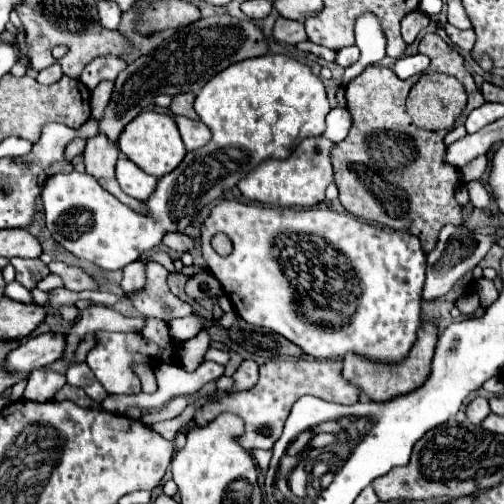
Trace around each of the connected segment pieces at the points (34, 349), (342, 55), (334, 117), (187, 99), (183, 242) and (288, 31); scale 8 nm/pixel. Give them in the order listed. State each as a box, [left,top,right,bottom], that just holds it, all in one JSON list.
[[4,333,64,371],[336,45,360,67],[322,107,352,143],[170,93,196,119],[162,233,194,253],[272,17,306,45]]

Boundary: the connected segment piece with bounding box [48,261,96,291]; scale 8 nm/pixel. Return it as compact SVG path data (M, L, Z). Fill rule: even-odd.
M52 261L50 265L50 273L58 275L64 281L64 287L70 291L84 291L84 289L96 289L96 283L90 275L86 275L82 269L78 267L70 267L66 263L58 263Z

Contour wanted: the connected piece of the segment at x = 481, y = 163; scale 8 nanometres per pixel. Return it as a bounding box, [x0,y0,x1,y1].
[460,155,488,183]

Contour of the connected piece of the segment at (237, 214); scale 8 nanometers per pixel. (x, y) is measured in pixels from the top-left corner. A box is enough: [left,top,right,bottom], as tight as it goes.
[202,201,426,365]

